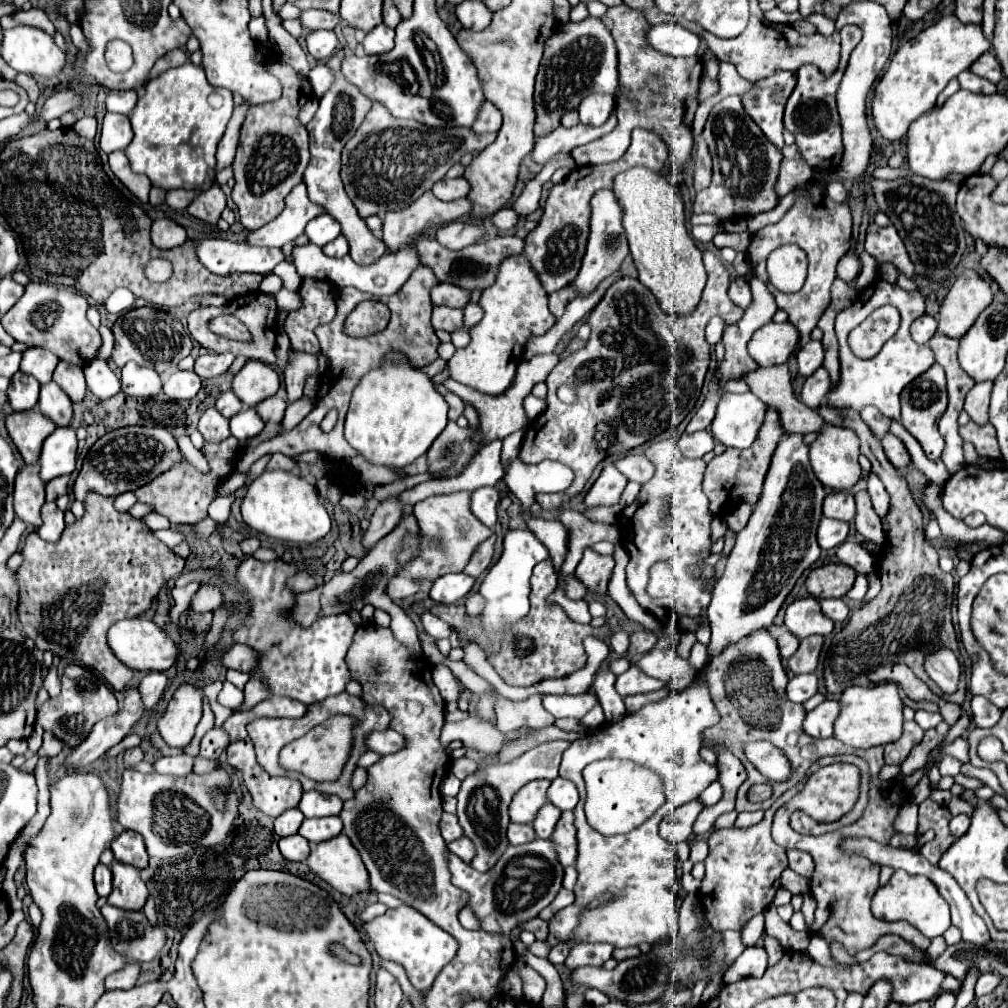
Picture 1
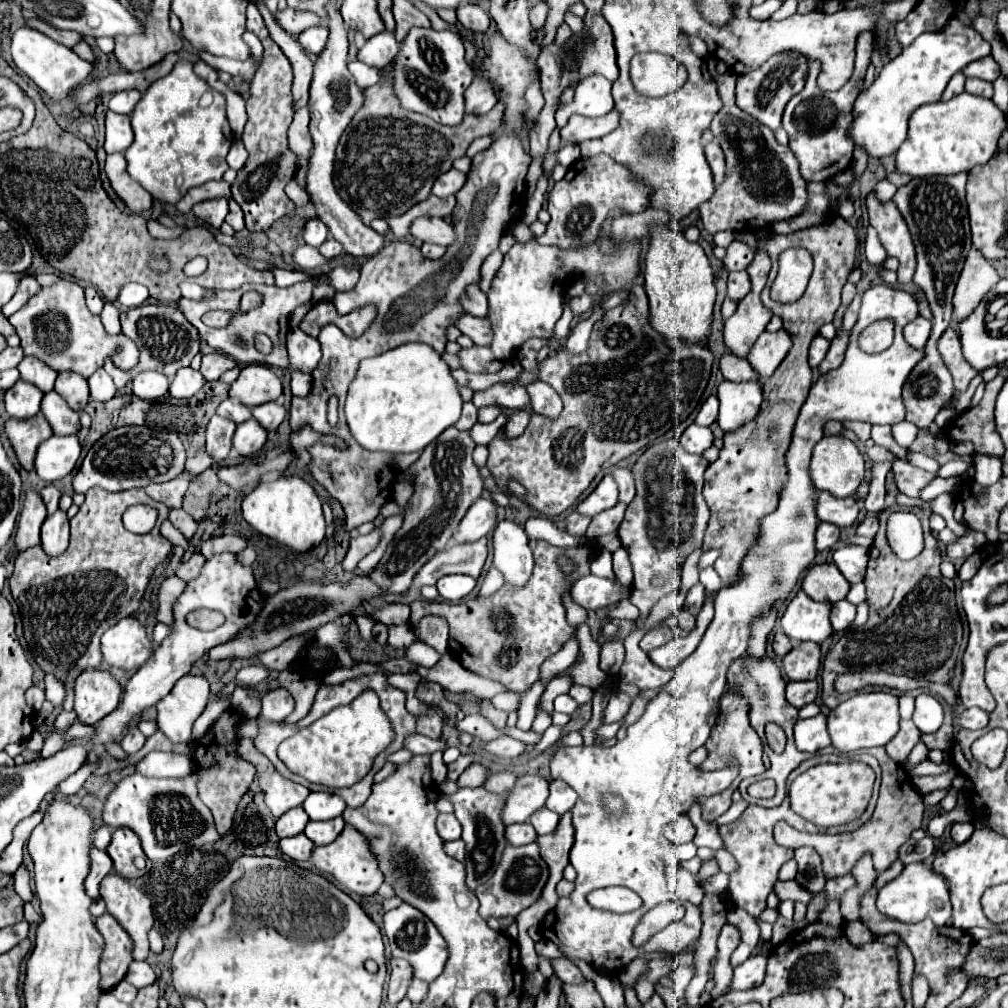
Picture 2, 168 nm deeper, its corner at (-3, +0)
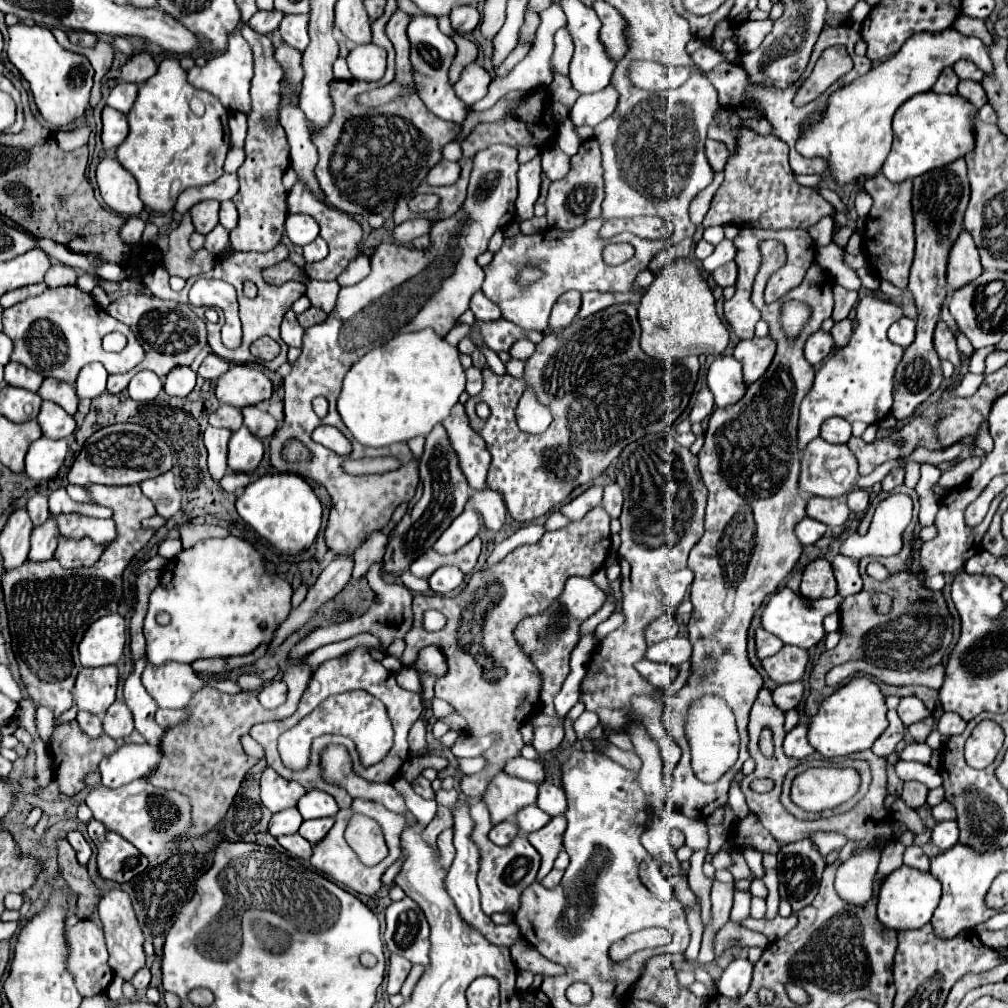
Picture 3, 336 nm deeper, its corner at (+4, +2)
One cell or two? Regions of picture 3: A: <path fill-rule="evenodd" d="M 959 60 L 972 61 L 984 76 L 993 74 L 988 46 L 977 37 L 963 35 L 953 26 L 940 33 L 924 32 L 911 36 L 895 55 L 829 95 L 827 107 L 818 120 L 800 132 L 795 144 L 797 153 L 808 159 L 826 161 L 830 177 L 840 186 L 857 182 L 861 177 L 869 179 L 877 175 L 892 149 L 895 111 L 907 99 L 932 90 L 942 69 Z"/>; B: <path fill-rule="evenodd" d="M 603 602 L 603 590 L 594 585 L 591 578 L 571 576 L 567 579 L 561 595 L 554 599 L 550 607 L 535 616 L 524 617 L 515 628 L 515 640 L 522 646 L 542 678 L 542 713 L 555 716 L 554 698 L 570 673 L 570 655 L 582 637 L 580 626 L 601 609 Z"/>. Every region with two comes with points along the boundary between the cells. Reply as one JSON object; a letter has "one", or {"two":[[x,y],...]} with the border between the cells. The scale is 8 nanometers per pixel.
{"A":"one","B":"one"}

